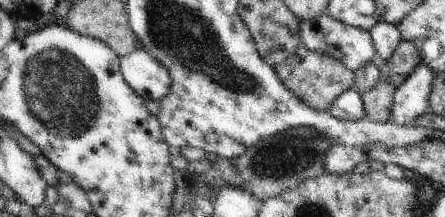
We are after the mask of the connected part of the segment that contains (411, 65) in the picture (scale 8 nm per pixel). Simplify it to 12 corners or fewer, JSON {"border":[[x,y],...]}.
{"border":[[409,40],[380,63],[380,78],[399,88],[422,58]]}

